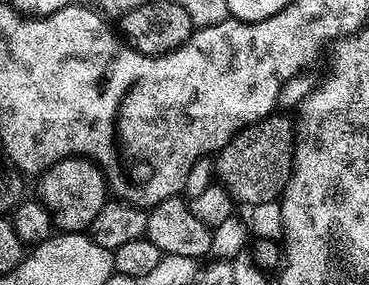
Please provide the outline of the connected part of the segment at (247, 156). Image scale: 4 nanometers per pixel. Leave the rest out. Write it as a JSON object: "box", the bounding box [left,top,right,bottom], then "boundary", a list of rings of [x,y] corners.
{"box":[216,112,297,206],"boundary":[[[274,112],[266,118],[260,118],[258,122],[252,122],[249,126],[238,130],[229,143],[216,155],[217,174],[220,185],[224,186],[234,203],[246,202],[249,206],[265,206],[268,202],[276,203],[285,193],[289,177],[293,175],[293,153],[297,147],[297,131],[292,117]]]}

